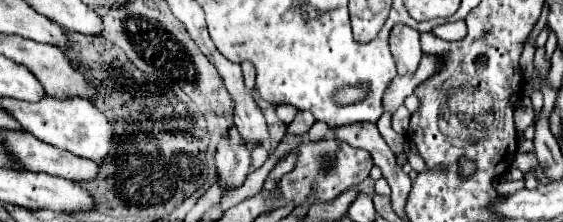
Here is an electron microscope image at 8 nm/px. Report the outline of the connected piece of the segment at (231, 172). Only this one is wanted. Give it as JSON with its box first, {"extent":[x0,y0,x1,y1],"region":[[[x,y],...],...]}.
{"extent":[216,136,250,190],"region":[[[226,136],[218,144],[216,166],[222,190],[236,190],[246,180],[250,168],[250,150],[242,142],[234,142],[230,140],[230,136]]]}

